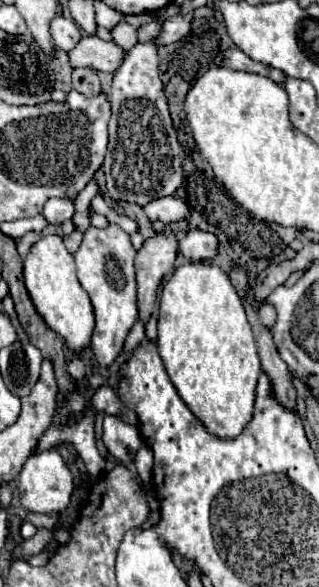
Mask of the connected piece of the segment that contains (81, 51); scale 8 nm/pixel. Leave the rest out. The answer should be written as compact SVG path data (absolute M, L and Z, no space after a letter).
M85 35L73 51L69 51L71 67L91 67L95 71L115 73L125 51L115 41L103 41L97 35Z

